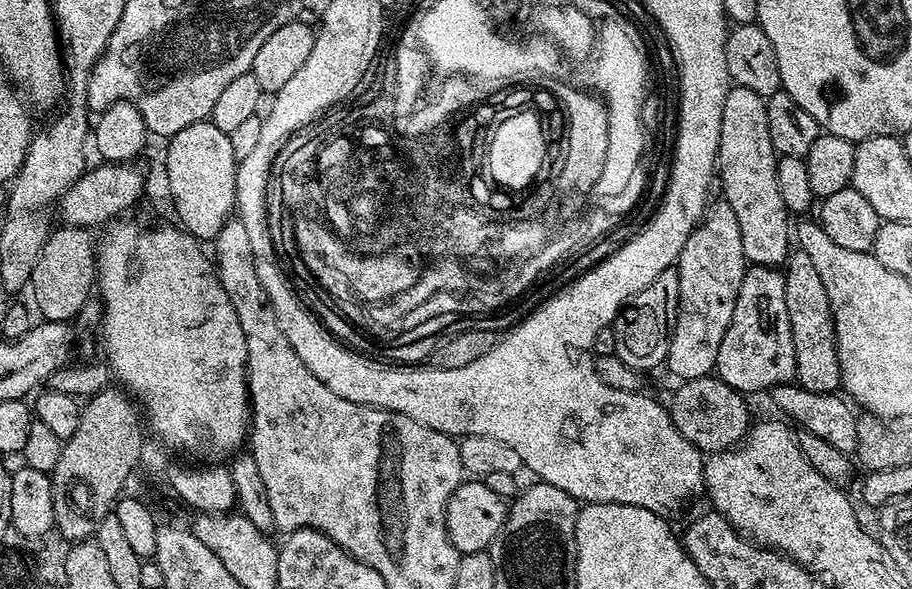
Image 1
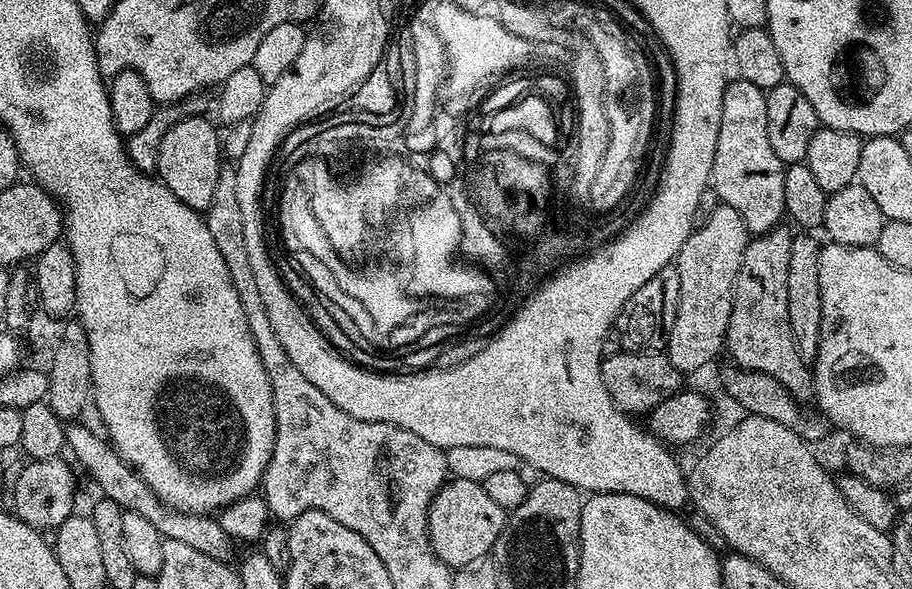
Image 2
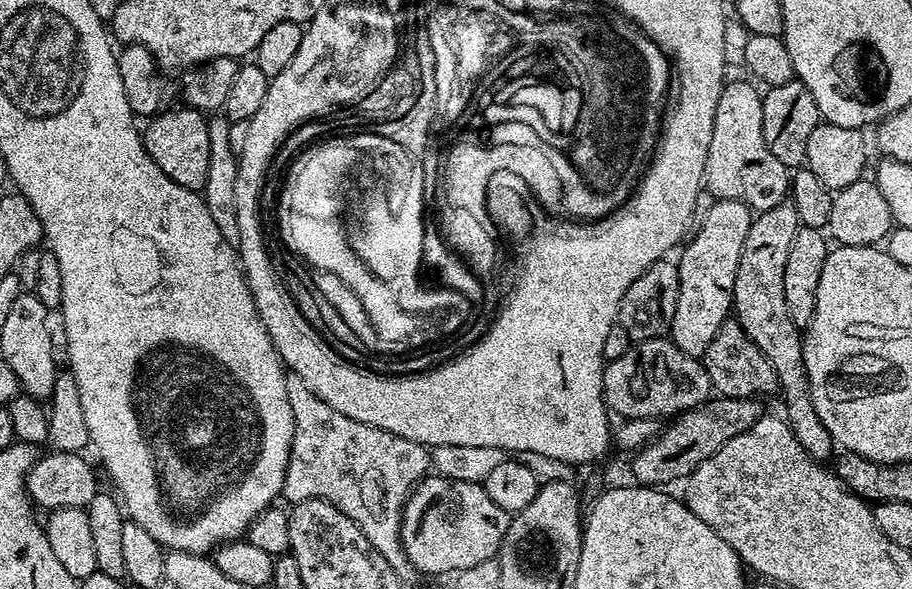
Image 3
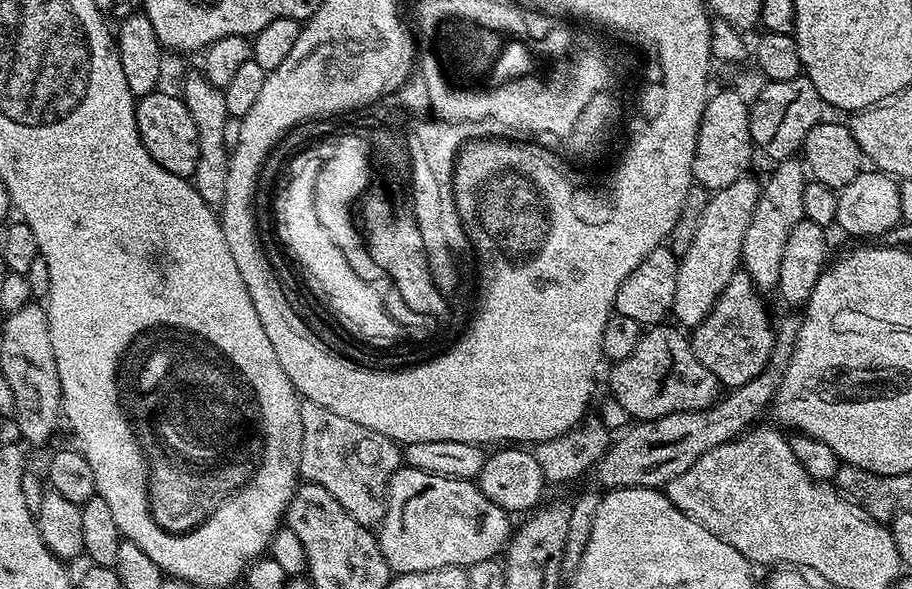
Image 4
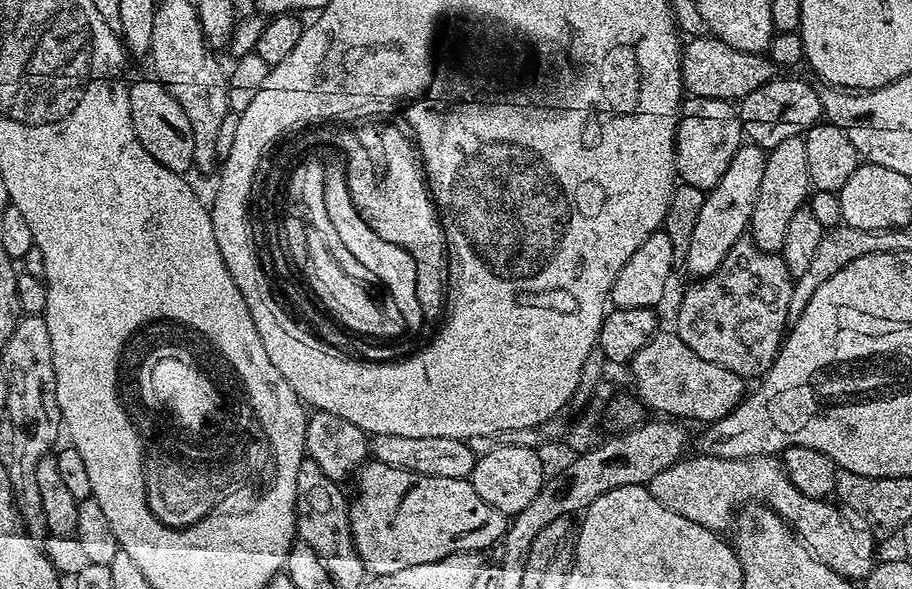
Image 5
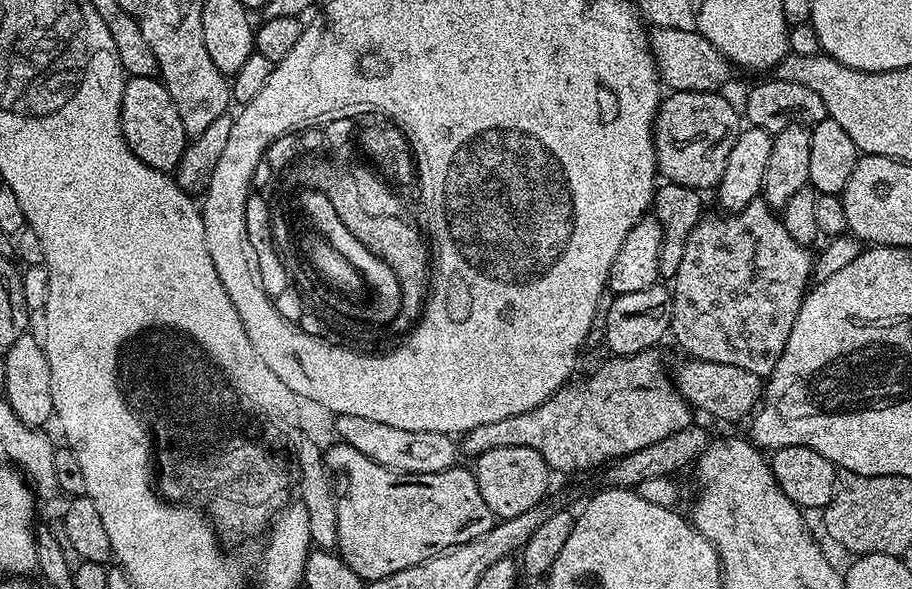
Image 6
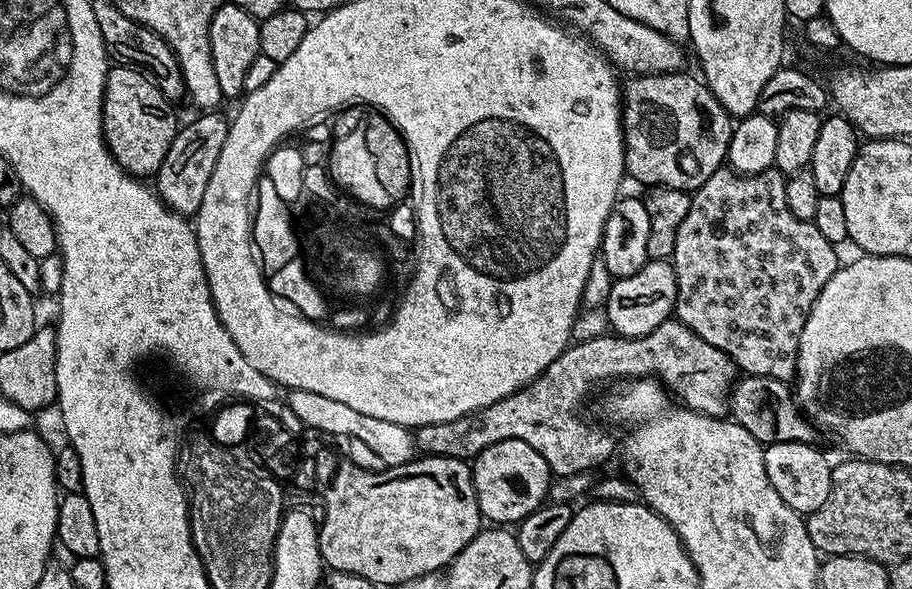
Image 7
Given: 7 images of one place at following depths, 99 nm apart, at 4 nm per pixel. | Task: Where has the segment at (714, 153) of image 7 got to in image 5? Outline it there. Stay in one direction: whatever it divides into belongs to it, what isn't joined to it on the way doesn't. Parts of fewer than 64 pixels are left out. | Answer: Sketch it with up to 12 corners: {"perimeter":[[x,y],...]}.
{"perimeter":[[692,96],[676,127],[676,170],[695,188],[726,174],[745,139],[727,100]]}

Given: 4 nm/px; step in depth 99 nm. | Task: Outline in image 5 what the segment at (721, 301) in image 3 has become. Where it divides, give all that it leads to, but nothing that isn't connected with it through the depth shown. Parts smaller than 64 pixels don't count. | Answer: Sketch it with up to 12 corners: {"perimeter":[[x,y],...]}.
{"perimeter":[[741,143],[707,189],[686,271],[717,272],[749,231],[765,149]]}

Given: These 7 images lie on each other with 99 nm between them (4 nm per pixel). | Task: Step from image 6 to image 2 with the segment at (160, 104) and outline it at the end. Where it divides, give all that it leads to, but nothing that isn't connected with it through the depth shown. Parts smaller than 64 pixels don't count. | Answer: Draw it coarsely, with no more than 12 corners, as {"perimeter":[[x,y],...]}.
{"perimeter":[[188,116],[158,146],[155,175],[207,210],[222,167],[217,125]]}

